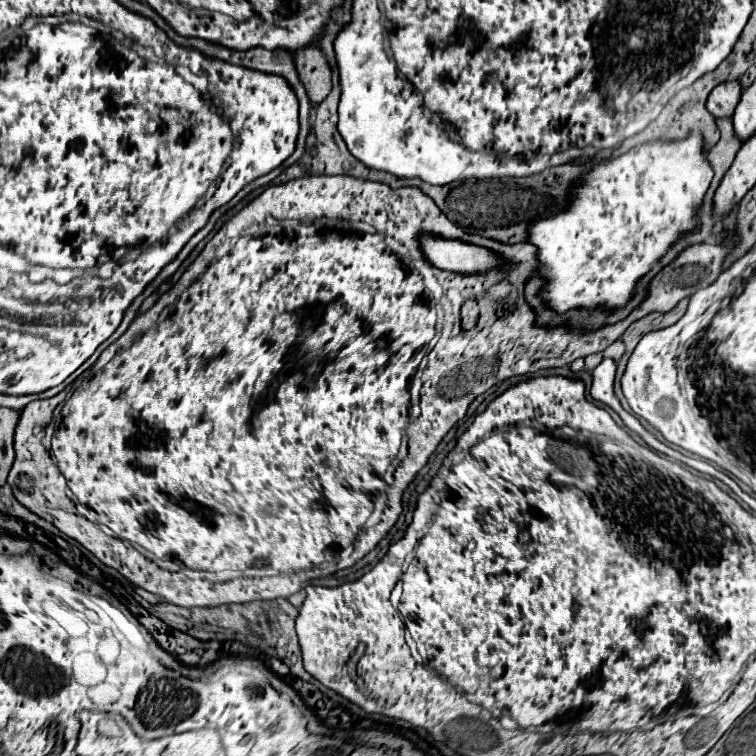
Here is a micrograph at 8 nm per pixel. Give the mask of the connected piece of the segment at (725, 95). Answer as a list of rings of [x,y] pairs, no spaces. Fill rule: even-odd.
[[[736,80],[718,84],[718,88],[710,92],[706,108],[716,118],[730,118],[734,114],[734,108],[738,106],[740,94],[742,94],[742,88],[740,88],[740,82]]]

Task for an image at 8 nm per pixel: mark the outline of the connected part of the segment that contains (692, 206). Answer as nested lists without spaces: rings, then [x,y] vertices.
[[[692,134],[682,142],[650,142],[610,160],[608,164],[600,164],[578,188],[574,188],[574,202],[566,212],[538,220],[530,226],[528,242],[538,246],[540,274],[548,278],[548,288],[542,298],[548,300],[550,308],[558,312],[578,306],[594,308],[598,304],[618,308],[632,296],[636,280],[666,254],[668,246],[680,232],[688,232],[696,224],[694,212],[714,176],[702,144],[702,136],[698,134]]]

